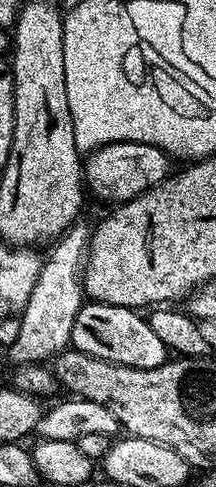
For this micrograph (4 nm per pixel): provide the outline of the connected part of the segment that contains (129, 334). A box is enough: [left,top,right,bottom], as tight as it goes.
[70,303,168,370]

